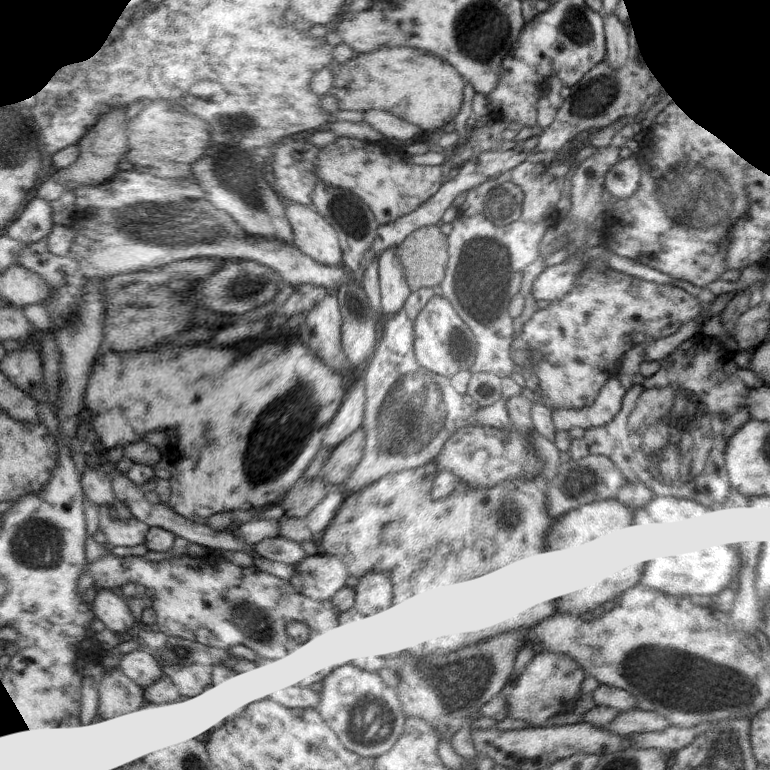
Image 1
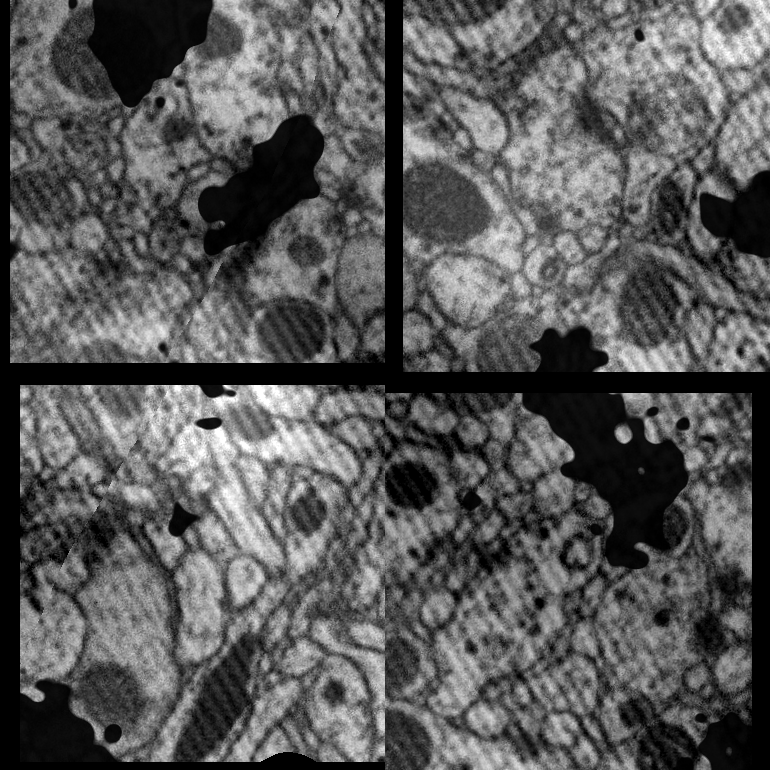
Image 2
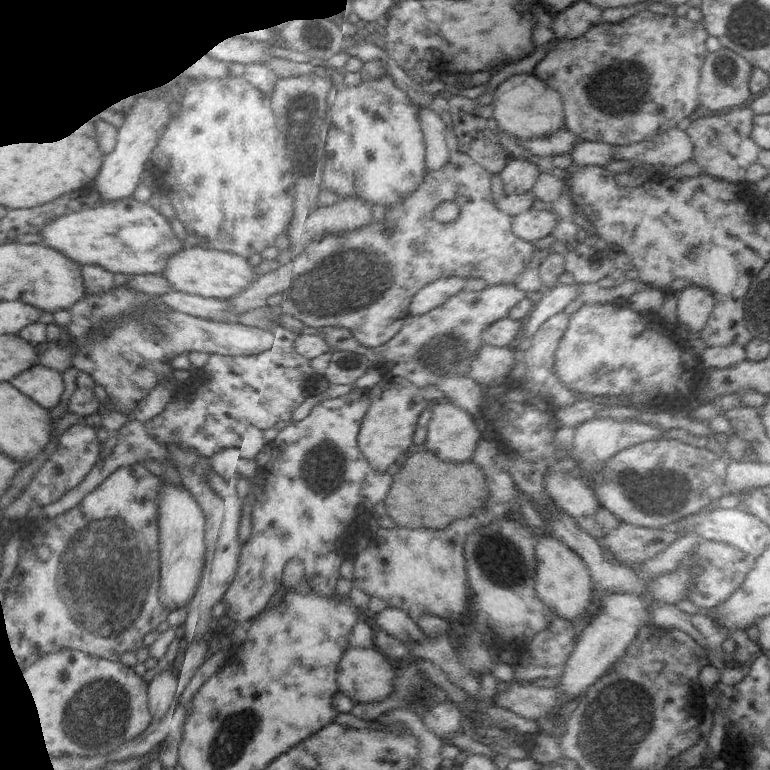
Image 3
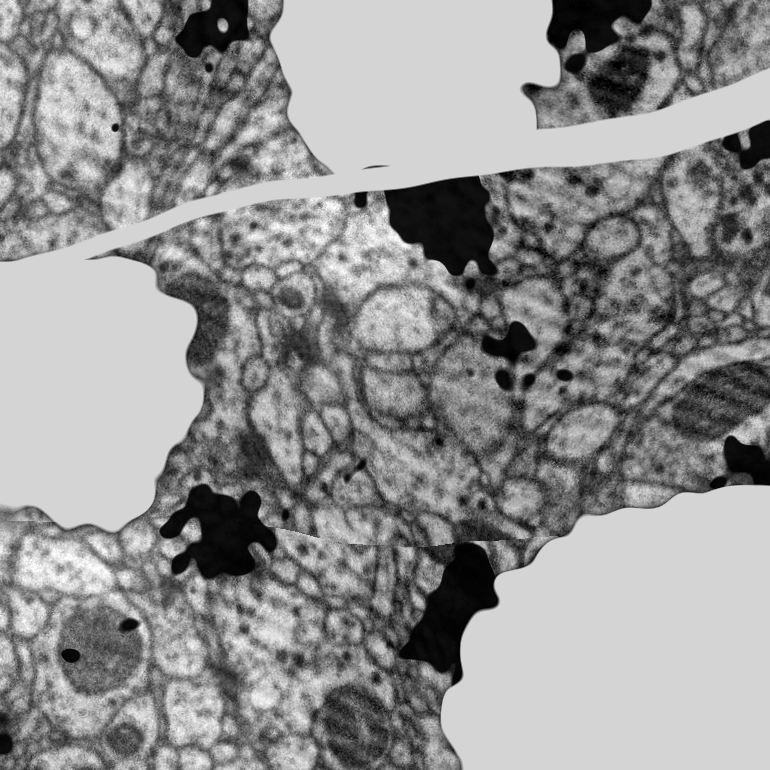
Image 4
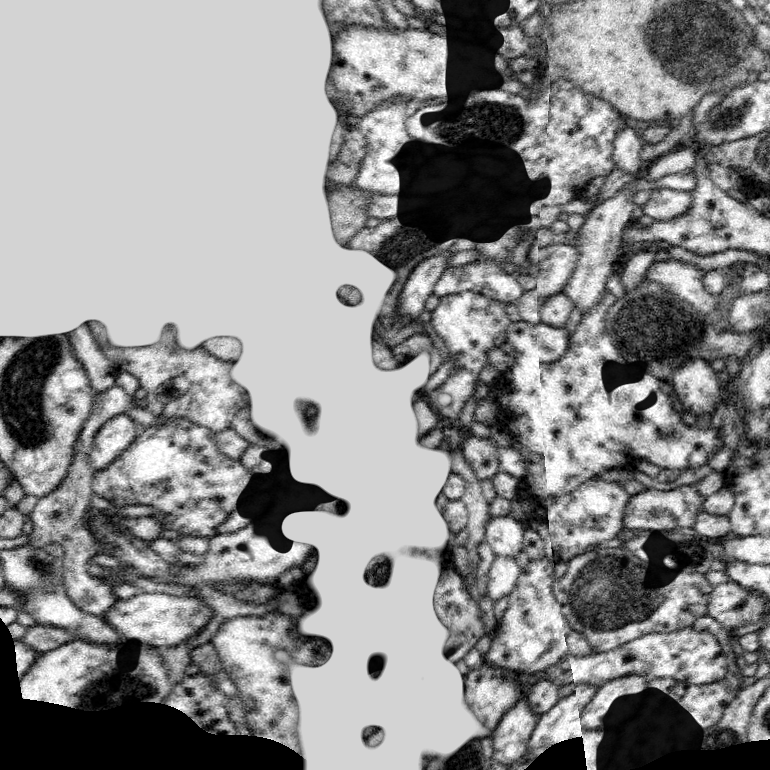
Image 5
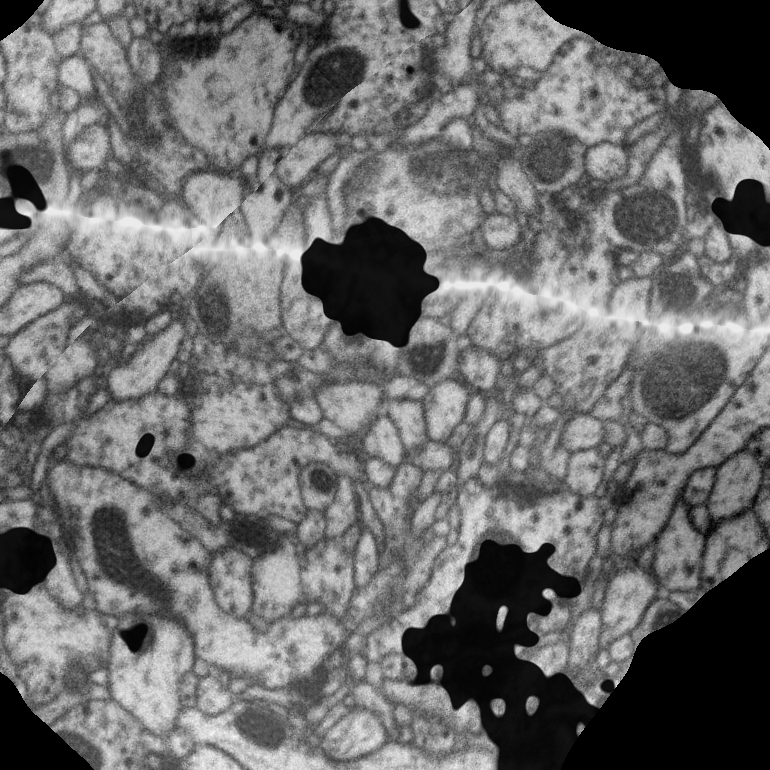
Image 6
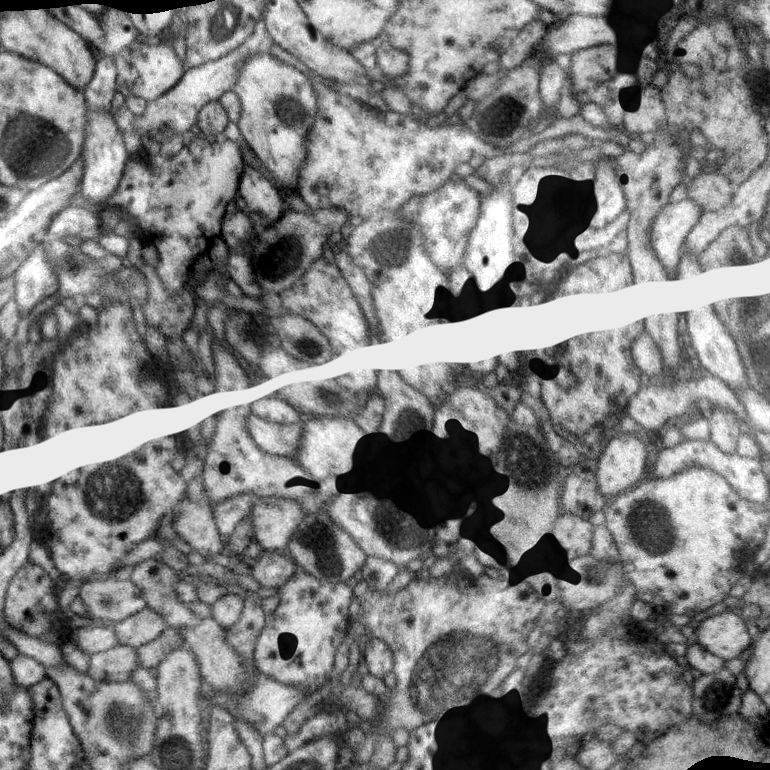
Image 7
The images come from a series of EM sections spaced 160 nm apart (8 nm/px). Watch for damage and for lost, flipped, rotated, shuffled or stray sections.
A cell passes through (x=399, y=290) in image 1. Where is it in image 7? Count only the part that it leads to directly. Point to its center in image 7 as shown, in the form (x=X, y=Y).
(x=331, y=446)

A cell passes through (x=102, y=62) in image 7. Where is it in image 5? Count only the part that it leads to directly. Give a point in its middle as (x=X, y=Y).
(x=42, y=638)

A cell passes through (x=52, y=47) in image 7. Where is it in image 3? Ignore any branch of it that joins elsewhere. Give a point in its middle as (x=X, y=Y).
(x=32, y=273)

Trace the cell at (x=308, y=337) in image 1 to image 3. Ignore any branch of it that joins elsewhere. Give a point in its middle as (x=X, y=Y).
(x=571, y=495)

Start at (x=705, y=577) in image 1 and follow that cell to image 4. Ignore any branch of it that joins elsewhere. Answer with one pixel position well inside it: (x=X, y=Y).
(x=79, y=128)

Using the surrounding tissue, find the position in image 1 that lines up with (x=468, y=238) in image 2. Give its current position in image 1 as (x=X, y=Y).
(x=468, y=313)

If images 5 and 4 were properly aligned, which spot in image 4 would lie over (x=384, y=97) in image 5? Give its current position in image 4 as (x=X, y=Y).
(x=630, y=475)

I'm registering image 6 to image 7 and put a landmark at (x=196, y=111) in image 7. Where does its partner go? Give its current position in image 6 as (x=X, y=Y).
(x=219, y=714)

